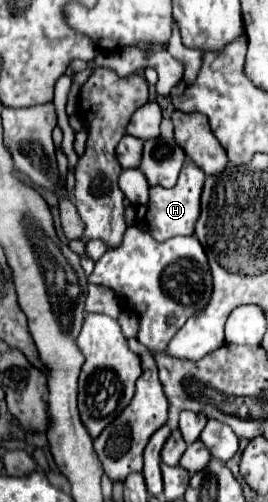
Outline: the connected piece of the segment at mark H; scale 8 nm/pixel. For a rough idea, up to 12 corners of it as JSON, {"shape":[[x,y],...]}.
{"shape":[[184,164],[174,188],[150,187],[144,226],[156,240],[194,234],[204,172]]}

